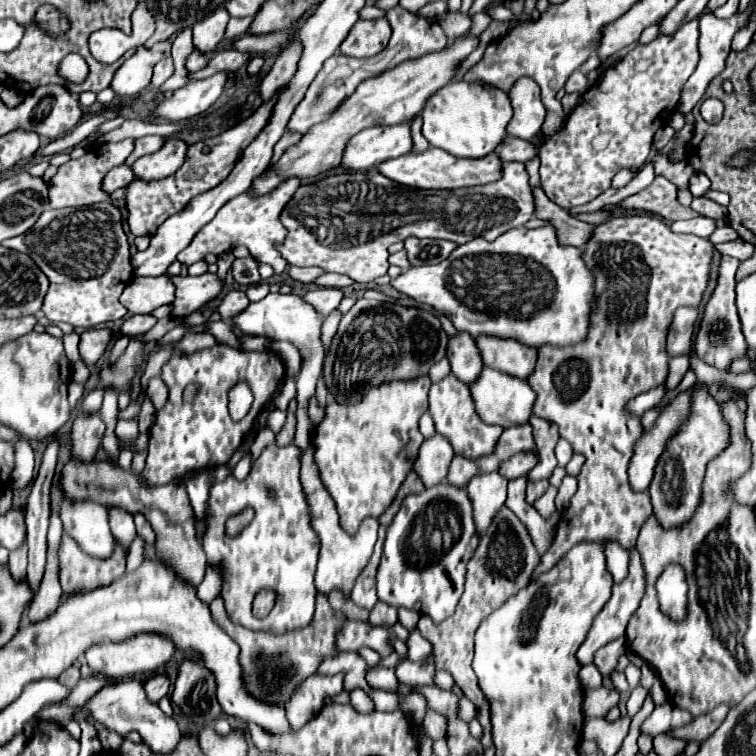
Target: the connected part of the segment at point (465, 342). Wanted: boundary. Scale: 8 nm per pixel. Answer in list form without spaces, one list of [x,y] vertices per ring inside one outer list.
[[[458,331],[454,337],[448,339],[446,359],[450,361],[452,373],[466,385],[470,385],[470,381],[474,381],[478,377],[478,371],[482,371],[484,367],[478,349],[474,347],[474,339],[466,331]]]

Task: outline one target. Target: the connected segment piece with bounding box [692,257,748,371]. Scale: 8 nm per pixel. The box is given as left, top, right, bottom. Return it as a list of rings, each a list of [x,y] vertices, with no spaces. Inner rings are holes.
[[[722,257],[720,259],[720,273],[718,273],[718,281],[716,281],[716,289],[712,291],[710,301],[704,307],[704,315],[702,321],[694,333],[694,347],[692,351],[698,355],[698,359],[706,361],[708,365],[716,367],[718,371],[730,371],[730,363],[736,357],[746,357],[748,347],[744,341],[744,335],[740,331],[740,321],[738,321],[738,313],[736,313],[736,305],[734,305],[734,273],[738,269],[740,261],[732,259],[732,257]]]

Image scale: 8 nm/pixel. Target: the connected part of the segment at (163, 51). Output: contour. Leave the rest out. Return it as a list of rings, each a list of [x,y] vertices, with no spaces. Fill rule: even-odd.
[[[162,41],[154,45],[152,49],[138,47],[138,51],[118,69],[118,73],[112,79],[112,89],[118,97],[134,97],[144,87],[148,87],[152,77],[152,67],[170,55],[170,41]],[[126,87],[126,89],[124,89]]]

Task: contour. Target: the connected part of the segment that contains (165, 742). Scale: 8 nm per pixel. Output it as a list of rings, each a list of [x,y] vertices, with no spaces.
[[[134,675],[134,677],[124,677],[120,679],[120,683],[116,685],[104,685],[102,691],[98,691],[98,695],[94,695],[86,705],[82,705],[82,709],[78,709],[74,713],[74,721],[98,721],[102,723],[106,729],[126,737],[130,731],[138,731],[142,741],[154,751],[154,753],[168,753],[178,745],[180,729],[176,725],[176,721],[172,717],[164,717],[164,713],[158,709],[156,703],[150,703],[146,699],[146,693],[142,689],[142,681],[146,679],[146,675]]]

